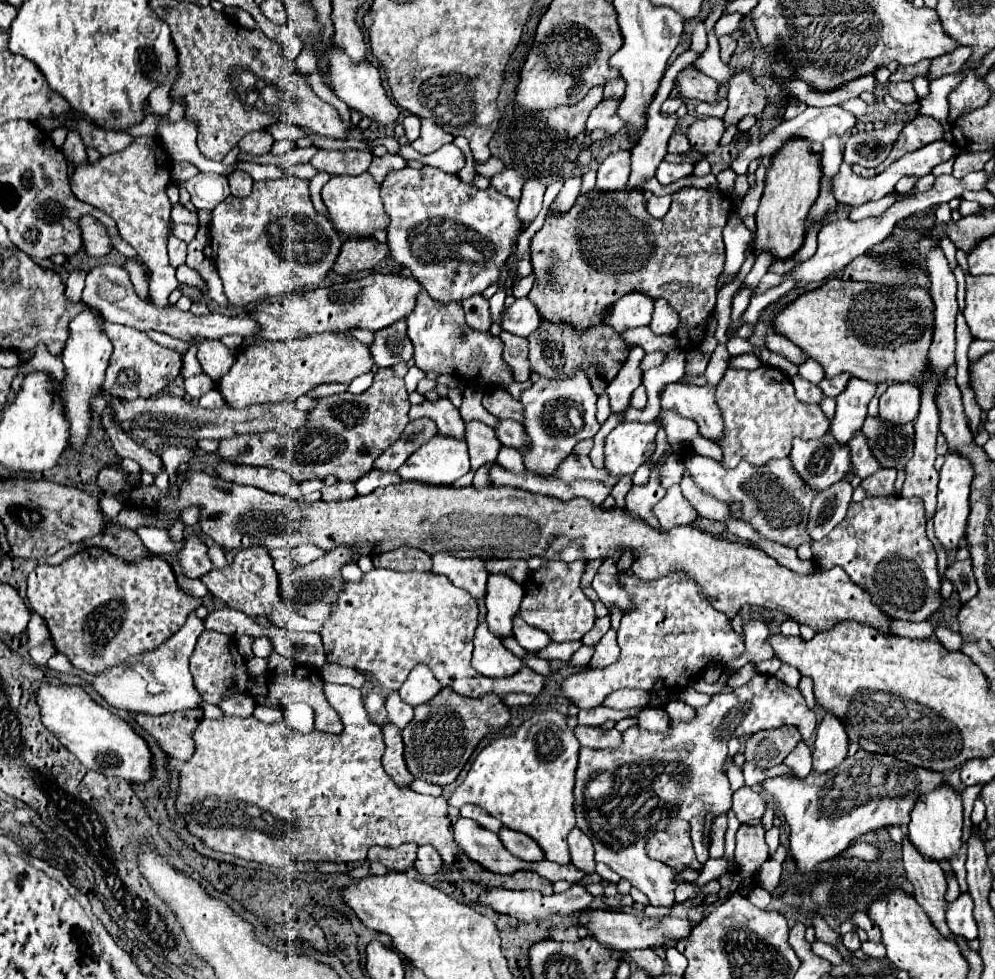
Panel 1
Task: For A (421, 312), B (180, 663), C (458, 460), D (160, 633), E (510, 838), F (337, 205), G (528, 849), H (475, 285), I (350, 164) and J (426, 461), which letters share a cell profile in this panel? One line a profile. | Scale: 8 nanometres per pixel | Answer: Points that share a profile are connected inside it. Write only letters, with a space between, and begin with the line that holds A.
A
B
C J
D
E G
F
H
I

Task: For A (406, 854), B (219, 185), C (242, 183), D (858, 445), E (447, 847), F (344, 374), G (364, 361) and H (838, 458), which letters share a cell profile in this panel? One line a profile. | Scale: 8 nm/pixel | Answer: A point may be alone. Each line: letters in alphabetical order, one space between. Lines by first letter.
A
B
C
D
E
F G
H

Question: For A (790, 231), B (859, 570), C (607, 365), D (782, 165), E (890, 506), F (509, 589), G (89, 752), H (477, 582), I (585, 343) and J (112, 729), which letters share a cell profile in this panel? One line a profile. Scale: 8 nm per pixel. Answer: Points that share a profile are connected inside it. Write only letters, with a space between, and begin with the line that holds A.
A D
B E
C I
F
G J
H

